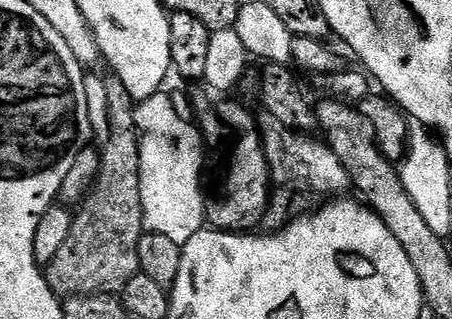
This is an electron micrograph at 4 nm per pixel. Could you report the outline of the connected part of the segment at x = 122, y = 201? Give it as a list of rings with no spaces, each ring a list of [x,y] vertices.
[[[113,72],[105,75],[110,135],[100,150],[98,176],[74,214],[72,232],[60,252],[44,267],[46,282],[59,296],[72,294],[117,295],[139,274],[138,245],[144,233],[140,200],[140,141],[134,125],[135,101]]]

